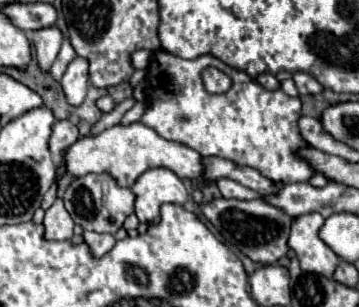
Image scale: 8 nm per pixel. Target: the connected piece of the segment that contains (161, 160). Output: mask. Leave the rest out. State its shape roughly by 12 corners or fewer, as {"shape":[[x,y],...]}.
{"shape":[[144,123],[114,125],[64,151],[58,197],[76,177],[130,187],[152,167],[202,179],[200,155]]}

